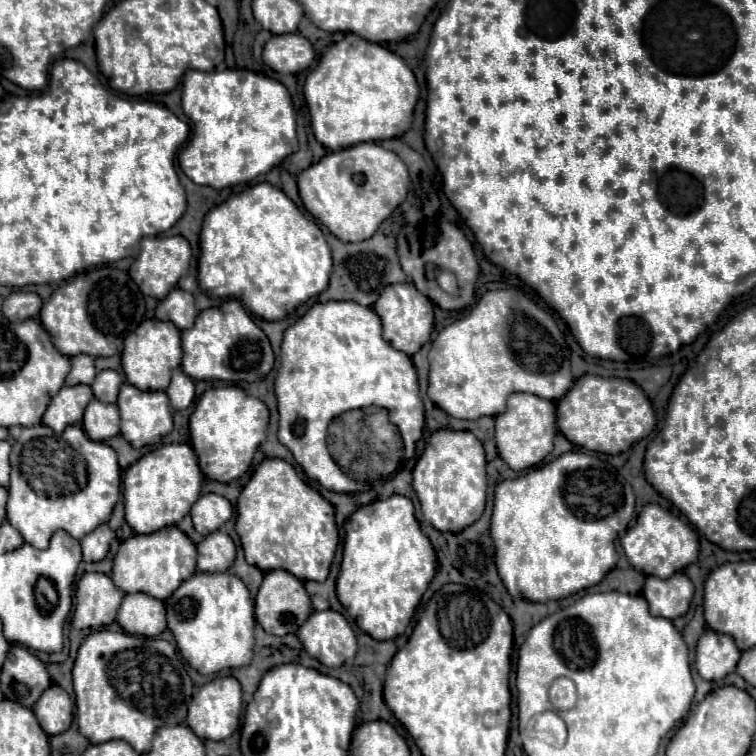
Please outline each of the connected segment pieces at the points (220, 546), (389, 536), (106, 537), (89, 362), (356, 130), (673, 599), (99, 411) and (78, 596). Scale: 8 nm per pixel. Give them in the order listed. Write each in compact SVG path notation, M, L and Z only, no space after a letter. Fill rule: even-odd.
M217 530L197 544L197 568L201 572L225 572L235 560L235 544L229 534Z
M399 494L387 500L375 500L367 506L357 508L345 522L345 550L341 572L337 578L339 602L343 604L347 614L357 622L357 626L371 638L375 640L397 638L407 630L415 614L415 608L421 602L423 592L427 590L429 582L435 576L435 566L437 566L435 550L415 518L413 502Z
M101 524L97 530L89 532L85 538L81 538L81 548L83 548L83 560L85 562L99 562L107 556L109 544L115 538L115 532L107 526Z
M79 354L71 358L71 372L67 374L67 386L75 384L91 384L97 374L95 360L89 354Z
M357 34L331 44L305 82L311 128L327 150L341 150L359 142L403 136L411 126L419 86L401 56Z
M677 572L667 580L657 576L647 576L643 586L643 596L649 602L649 610L653 616L675 620L689 610L693 590L695 588L691 580L683 572Z
M89 402L83 416L83 428L93 440L107 440L111 436L119 434L119 410L117 404L105 404L105 402Z
M85 572L75 588L71 626L77 630L99 630L115 620L125 594L101 572Z

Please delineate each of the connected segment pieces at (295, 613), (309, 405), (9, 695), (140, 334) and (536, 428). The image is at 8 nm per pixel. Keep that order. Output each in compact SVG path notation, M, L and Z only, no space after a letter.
M271 570L265 574L263 584L255 598L255 618L265 628L265 632L275 636L297 632L301 622L305 622L309 614L311 614L311 600L299 578L295 578L287 570Z
M329 300L329 302L317 302L307 310L307 314L289 326L283 336L281 344L281 366L277 370L275 378L275 396L279 404L279 442L285 444L299 466L305 470L305 474L313 480L317 480L321 486L333 492L363 492L369 488L367 482L357 482L349 478L341 468L335 464L335 460L329 454L327 448L327 428L329 422L355 408L367 408L367 406L379 406L389 410L391 422L399 428L405 444L405 456L411 458L415 452L415 442L423 436L423 402L419 398L419 384L417 384L417 372L407 354L401 354L389 346L381 336L381 320L377 314L373 314L373 308L361 306L357 302L349 300Z
M13 644L1 668L1 690L5 698L31 708L49 686L51 680L45 664L29 648Z
M145 320L129 338L125 338L123 346L123 372L129 384L139 390L165 390L169 386L171 370L180 366L182 359L181 332L173 326L173 322L161 320Z
M525 392L511 394L507 398L507 410L495 418L495 442L499 456L517 472L539 464L553 450L555 434L557 434L555 404L535 394Z

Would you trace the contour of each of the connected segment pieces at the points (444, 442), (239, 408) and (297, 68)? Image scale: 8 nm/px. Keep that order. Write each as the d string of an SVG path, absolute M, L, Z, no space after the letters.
M435 430L413 468L413 488L421 502L421 512L431 526L441 532L461 532L471 526L485 508L485 450L483 444L465 430Z
M221 386L207 390L199 398L189 418L191 446L197 452L198 463L205 477L219 482L233 482L241 478L249 470L255 450L265 440L267 426L267 406L261 400L245 394L241 388Z
M299 32L271 36L263 46L263 62L279 74L297 74L309 68L313 58L311 42Z

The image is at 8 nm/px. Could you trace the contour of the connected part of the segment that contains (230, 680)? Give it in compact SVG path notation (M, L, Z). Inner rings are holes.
M221 676L199 688L197 696L189 704L189 714L187 714L185 722L201 740L205 740L205 738L207 740L225 740L237 730L239 718L241 718L241 708L243 708L243 690L241 690L239 680L235 676Z

